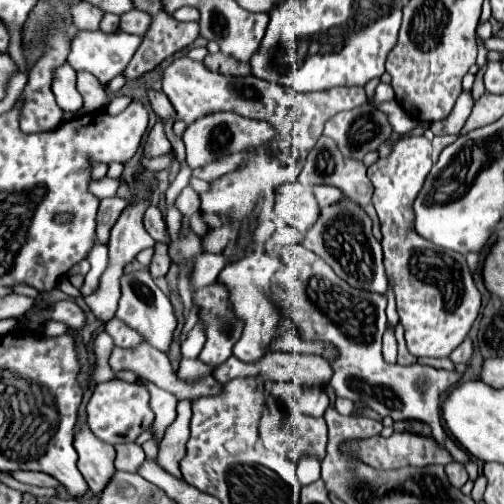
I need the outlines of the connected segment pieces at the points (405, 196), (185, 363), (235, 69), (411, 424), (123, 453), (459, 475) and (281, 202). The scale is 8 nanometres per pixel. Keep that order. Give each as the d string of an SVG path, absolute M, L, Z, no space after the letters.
M412 136L396 142L388 158L378 158L368 168L374 184L372 204L382 224L384 268L394 284L400 324L406 330L408 352L418 356L446 358L468 336L480 310L480 292L458 252L444 250L414 234L414 198L432 168L432 144L424 136Z
M182 358L176 374L180 378L186 378L186 382L192 382L192 380L198 380L198 378L206 378L206 374L212 374L212 372L210 372L210 366L202 364L198 358L194 358L194 360Z
M222 52L218 54L208 54L204 58L204 64L210 68L210 70L216 70L216 72L222 72L222 74L232 74L232 76L248 76L250 74L250 64L248 62L238 62Z
M418 420L394 422L394 430L396 432L416 432L416 434L422 434L422 436L430 436L430 428L424 422L418 422Z
M130 442L130 444L118 444L116 448L116 470L124 470L124 472L138 472L140 464L144 462L146 454L142 450L142 446Z
M450 462L446 466L446 474L450 478L450 484L456 488L462 488L468 482L468 472L466 472L464 464L460 464L460 462Z
M288 182L276 188L276 214L292 228L306 234L318 220L320 206L310 188L300 182Z

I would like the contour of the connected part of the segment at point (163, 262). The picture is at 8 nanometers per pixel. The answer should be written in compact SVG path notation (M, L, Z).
M156 244L154 250L156 250L156 254L154 254L154 260L150 264L150 274L154 280L158 280L158 278L166 276L168 268L170 268L170 256L168 256L166 244Z

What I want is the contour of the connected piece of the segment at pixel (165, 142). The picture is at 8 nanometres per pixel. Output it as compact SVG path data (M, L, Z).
M156 122L156 126L154 126L154 128L150 130L150 134L148 134L148 140L146 140L146 146L144 146L144 156L154 158L154 156L168 154L170 150L172 150L172 144L170 144L170 140L166 138L164 124L162 124L162 122Z

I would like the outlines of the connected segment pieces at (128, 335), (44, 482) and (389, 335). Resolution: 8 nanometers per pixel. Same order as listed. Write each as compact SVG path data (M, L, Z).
M116 317L107 322L105 329L112 336L114 346L118 348L134 348L142 344L142 334L138 334L136 330L131 329Z
M14 472L12 476L18 482L30 484L30 486L52 486L52 488L60 486L60 482L54 476L48 476L48 474L42 474L42 472Z
M388 326L386 332L384 332L384 354L386 354L386 360L388 362L396 362L396 350L398 350L398 344L396 344L396 338L394 338L394 328Z

